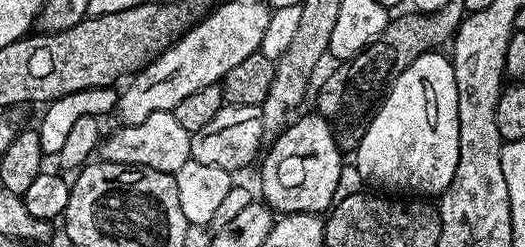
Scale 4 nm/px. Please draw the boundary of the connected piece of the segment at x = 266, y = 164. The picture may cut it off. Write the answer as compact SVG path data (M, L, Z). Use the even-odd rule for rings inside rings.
M317 112L306 114L303 118L295 117L277 135L278 138L265 151L262 162L262 190L260 186L260 198L265 205L269 206L271 211L283 214L316 214L321 215L329 211L336 201L336 195L339 193L338 181L342 178L342 158L343 151L339 150L334 133L330 123Z

